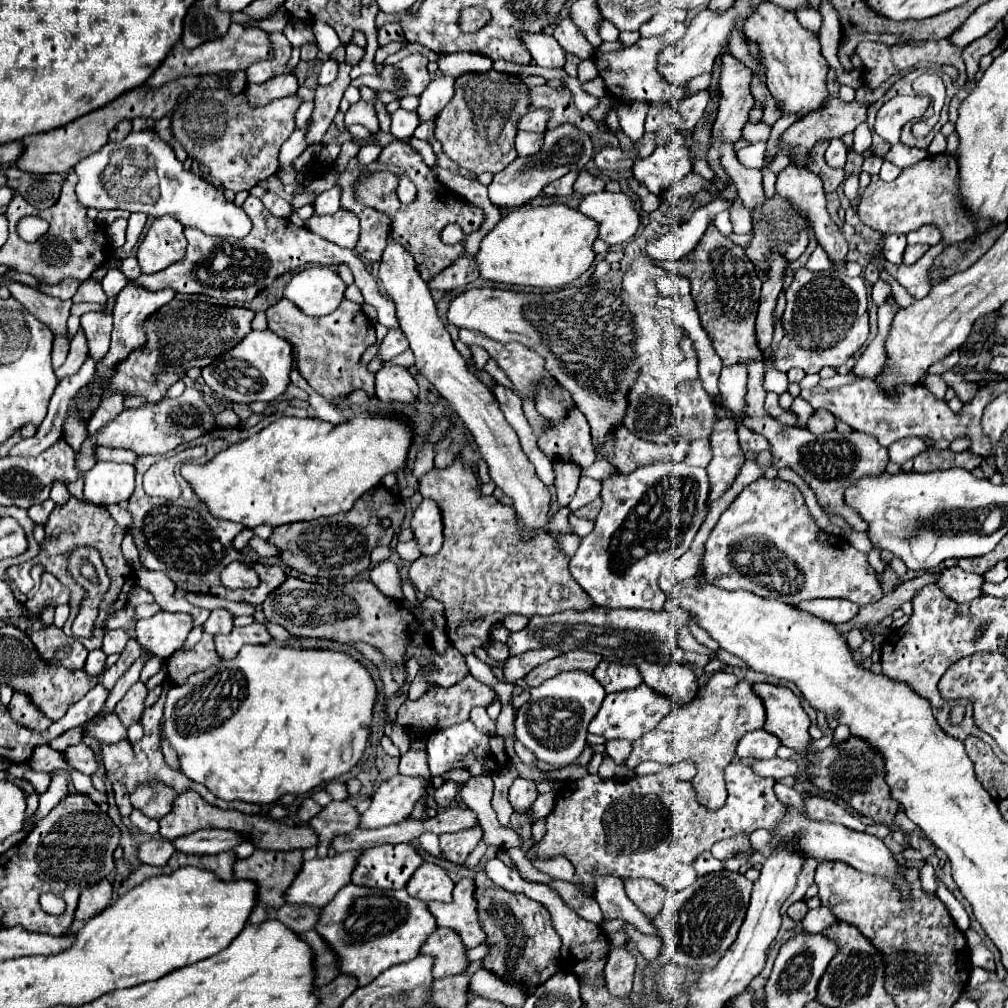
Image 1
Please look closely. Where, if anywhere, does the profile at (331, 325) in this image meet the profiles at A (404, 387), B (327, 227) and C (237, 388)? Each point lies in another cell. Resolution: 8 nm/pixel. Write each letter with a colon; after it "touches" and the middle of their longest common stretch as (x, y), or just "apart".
A: touches (374, 383)
B: apart
C: touches (285, 341)

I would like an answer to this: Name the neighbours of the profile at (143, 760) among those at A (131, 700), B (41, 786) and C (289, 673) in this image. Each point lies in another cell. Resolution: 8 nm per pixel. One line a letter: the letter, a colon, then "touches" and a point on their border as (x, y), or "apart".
A: touches (142, 714)
B: apart
C: touches (213, 793)

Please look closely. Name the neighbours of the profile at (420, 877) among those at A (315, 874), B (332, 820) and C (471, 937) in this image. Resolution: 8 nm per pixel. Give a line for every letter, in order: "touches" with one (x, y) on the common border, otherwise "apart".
A: apart
B: apart
C: touches (442, 901)

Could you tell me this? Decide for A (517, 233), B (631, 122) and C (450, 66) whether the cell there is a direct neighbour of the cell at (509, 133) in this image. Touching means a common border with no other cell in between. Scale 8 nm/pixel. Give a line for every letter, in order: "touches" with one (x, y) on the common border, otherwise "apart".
A: apart
B: apart
C: touches (473, 72)

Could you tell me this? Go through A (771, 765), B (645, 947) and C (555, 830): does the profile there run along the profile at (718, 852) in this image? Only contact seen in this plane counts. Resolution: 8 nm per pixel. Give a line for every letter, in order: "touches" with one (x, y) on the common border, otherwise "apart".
A: apart
B: apart
C: touches (728, 838)

